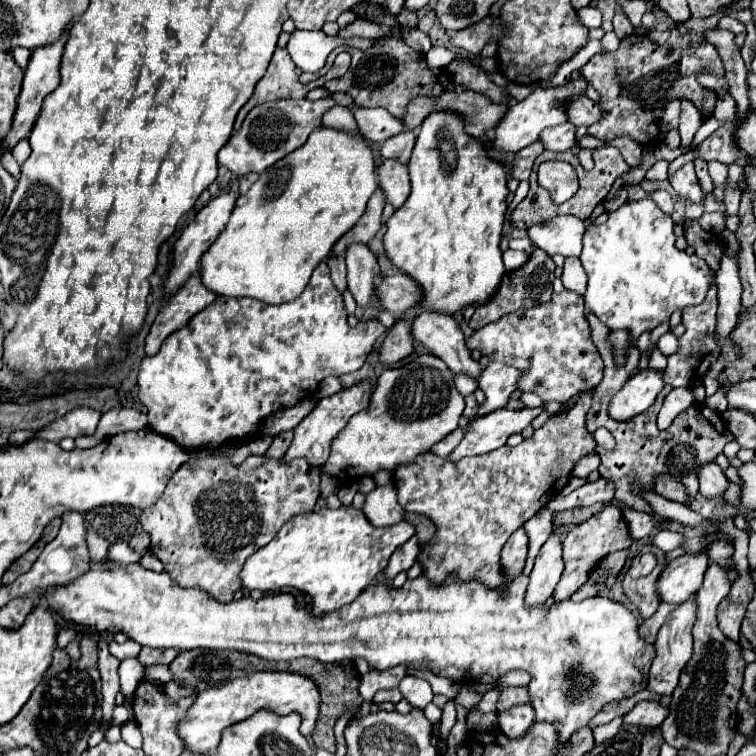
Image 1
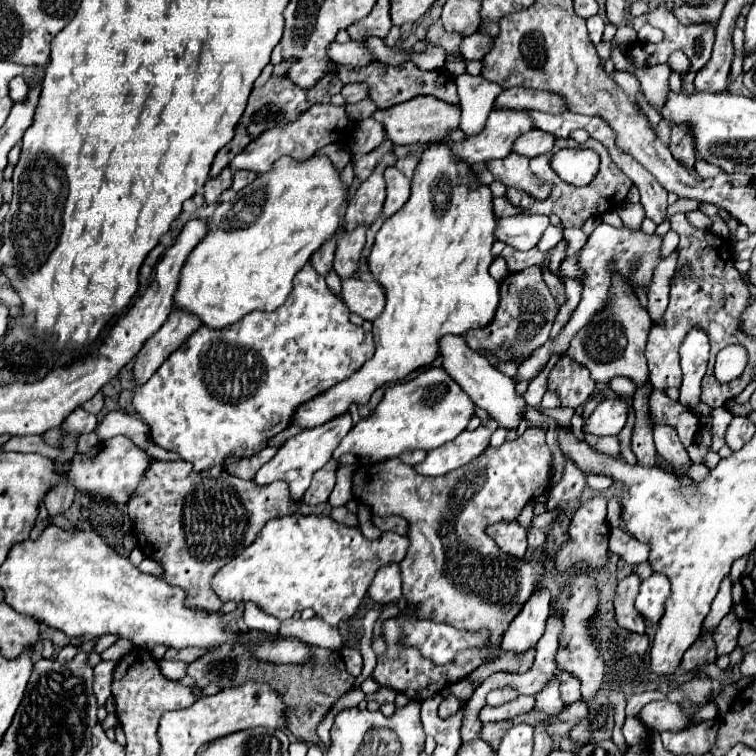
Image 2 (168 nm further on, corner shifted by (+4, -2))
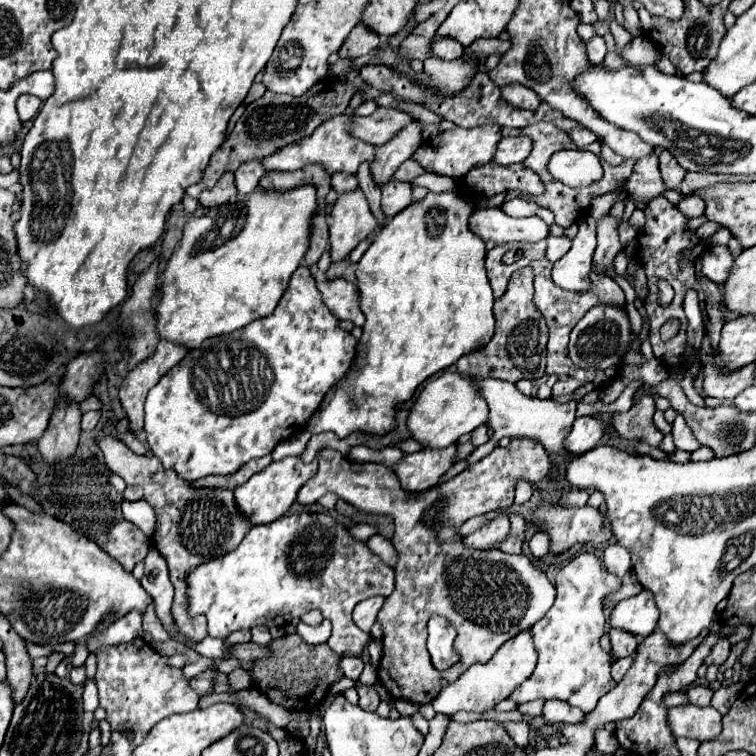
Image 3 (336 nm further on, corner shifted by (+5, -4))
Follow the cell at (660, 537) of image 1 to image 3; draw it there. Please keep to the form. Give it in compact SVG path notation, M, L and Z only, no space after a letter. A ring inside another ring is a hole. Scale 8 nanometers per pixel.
M610 541L608 547L604 549L604 557L602 557L606 569L618 577L622 577L624 573L630 571L632 567L632 557L630 557L630 551L624 549L620 543L616 541Z

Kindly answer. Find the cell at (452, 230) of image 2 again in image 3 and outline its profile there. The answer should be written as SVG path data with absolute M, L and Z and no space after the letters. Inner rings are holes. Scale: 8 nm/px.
M430 191L424 199L408 205L400 215L394 215L376 235L356 269L360 305L366 315L364 335L360 339L360 349L366 345L366 365L350 373L350 393L344 383L338 385L332 399L308 419L306 429L310 433L334 431L344 439L352 431L382 435L394 429L394 407L398 401L410 399L424 379L456 363L464 353L484 347L494 335L494 291L484 267L486 245L470 231L472 211L472 201L458 191Z

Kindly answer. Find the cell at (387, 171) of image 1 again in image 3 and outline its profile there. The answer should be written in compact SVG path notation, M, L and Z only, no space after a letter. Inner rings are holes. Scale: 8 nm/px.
M388 181L382 189L382 213L386 219L394 217L412 203L412 185L406 181Z

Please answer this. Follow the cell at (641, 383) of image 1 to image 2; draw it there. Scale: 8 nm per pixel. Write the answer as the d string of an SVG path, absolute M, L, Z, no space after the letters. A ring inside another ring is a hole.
M605 399L595 411L585 419L583 433L591 433L595 437L617 435L627 421L627 401L625 399Z

